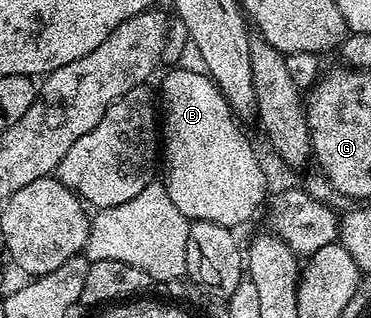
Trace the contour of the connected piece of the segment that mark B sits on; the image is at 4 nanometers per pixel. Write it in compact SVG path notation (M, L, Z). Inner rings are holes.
M172 66L167 69L168 73L164 76L164 81L160 84L160 92L158 88L158 100L162 105L162 168L164 177L162 183L166 191L170 194L170 202L174 202L174 206L178 206L178 210L182 210L182 214L188 221L201 220L202 222L218 222L218 226L226 226L227 228L239 229L239 224L244 224L256 211L265 203L264 200L264 168L260 165L260 160L256 157L256 152L252 149L252 144L248 141L246 133L240 129L241 121L232 112L232 107L228 104L228 100L221 94L220 88L212 81L211 76L203 71L195 72L192 68L184 68L185 66Z

